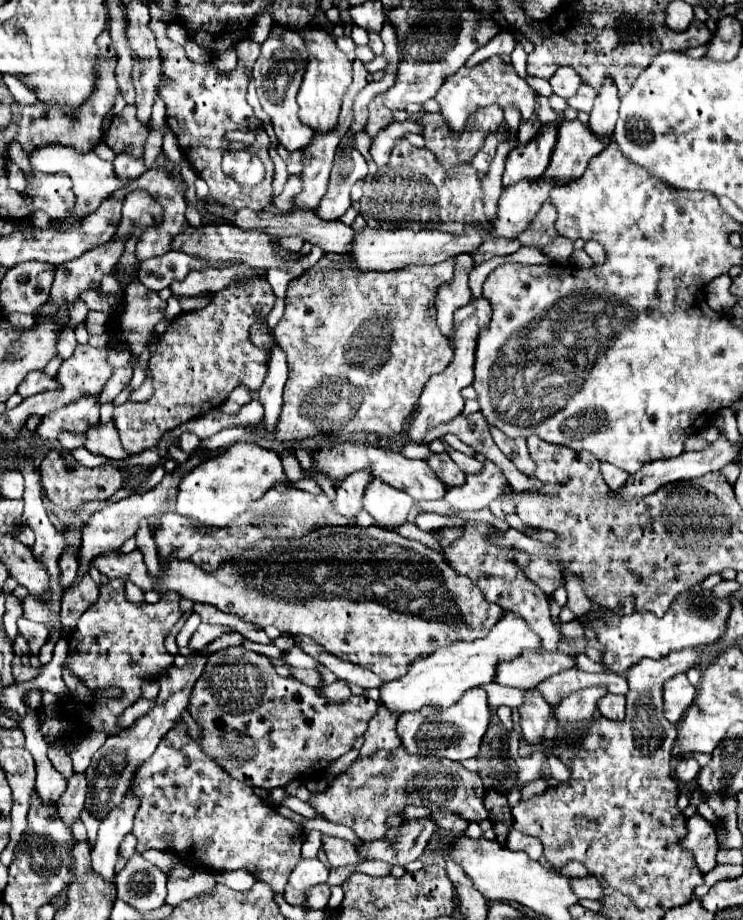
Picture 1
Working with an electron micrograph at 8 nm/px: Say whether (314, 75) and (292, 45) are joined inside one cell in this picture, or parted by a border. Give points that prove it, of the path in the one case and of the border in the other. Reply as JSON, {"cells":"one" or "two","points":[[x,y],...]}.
{"cells":"two","points":[[303,32],[303,40],[308,52],[308,62],[296,101],[299,118],[303,121],[303,124],[310,126],[316,133]]}

